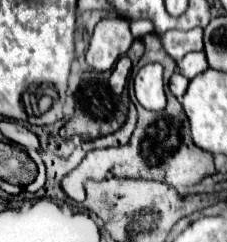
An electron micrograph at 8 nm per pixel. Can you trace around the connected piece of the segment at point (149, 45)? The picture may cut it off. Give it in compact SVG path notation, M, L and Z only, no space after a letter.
M153 33L145 35L145 37L143 37L143 43L145 43L145 53L143 53L143 57L141 57L139 65L147 65L147 63L161 63L161 65L163 65L163 69L165 69L165 85L167 85L169 77L171 77L171 75L173 75L173 71L175 71L175 61L173 61L165 51L163 51L163 47L161 47L159 39L157 39Z

